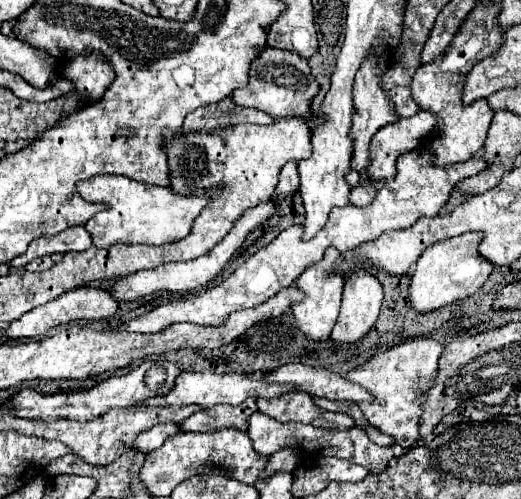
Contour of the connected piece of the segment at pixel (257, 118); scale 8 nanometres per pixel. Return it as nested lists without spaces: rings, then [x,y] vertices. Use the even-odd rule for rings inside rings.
[[[231,96],[223,98],[217,104],[211,104],[209,108],[197,108],[191,112],[191,116],[185,118],[183,130],[195,132],[195,130],[215,130],[215,128],[229,128],[235,124],[271,124],[273,118],[267,116],[261,110],[255,108],[239,108],[231,100]]]

